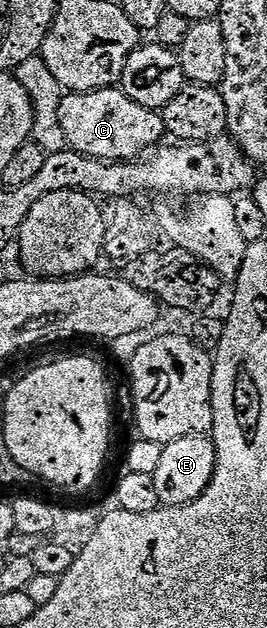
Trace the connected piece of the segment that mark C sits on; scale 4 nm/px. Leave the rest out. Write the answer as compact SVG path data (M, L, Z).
M114 86L96 92L63 95L59 124L71 151L105 163L135 161L159 145L166 134L166 122L161 113L130 102L123 89Z

